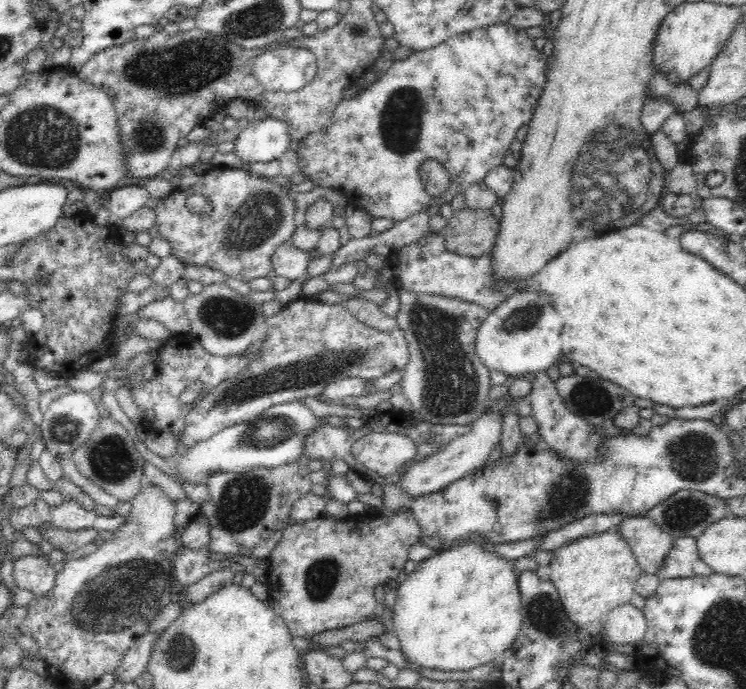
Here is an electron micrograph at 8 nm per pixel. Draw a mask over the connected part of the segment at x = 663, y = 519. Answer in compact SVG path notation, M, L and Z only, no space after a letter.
M684 488L677 490L660 504L653 506L646 512L646 515L658 524L664 532L677 539L687 536L700 536L708 526L728 516L728 512L725 500L699 490L686 490Z

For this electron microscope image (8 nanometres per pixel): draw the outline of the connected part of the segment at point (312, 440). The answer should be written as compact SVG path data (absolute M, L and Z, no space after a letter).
M323 424L318 427L311 435L305 438L303 444L303 455L306 458L319 460L324 462L326 468L334 461L342 460L348 468L367 475L373 484L380 486L388 484L388 478L378 475L370 469L362 466L362 464L352 459L350 446L354 444L354 440L358 440L364 432L363 429L351 429L350 427L334 427Z

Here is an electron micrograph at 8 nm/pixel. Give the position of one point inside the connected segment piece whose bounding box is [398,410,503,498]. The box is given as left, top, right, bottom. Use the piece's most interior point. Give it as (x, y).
(465, 453)

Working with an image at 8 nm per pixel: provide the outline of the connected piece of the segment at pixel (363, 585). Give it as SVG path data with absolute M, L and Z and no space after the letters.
M410 508L398 513L378 514L367 520L340 521L327 515L297 522L284 529L280 542L268 557L265 585L269 590L266 602L288 626L292 637L307 640L327 629L352 626L373 618L380 611L374 590L402 573L409 550L421 538L421 528Z

